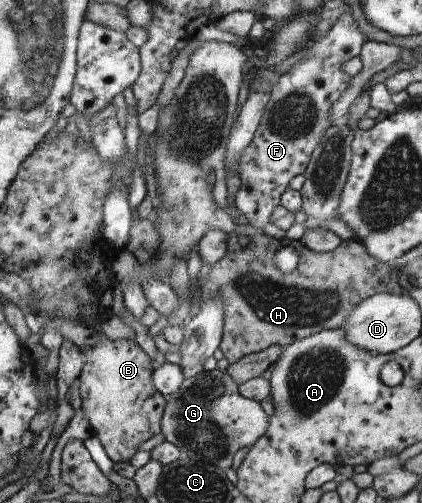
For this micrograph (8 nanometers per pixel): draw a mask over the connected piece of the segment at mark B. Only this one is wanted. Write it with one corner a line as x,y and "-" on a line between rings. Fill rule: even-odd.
99,336
93,345
83,345
80,380
80,405
93,428
115,462
131,460
139,446
162,432
168,399
153,384
154,357
149,356
133,338
112,339

